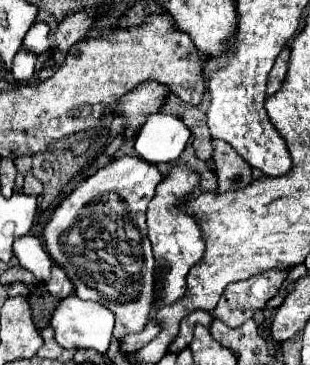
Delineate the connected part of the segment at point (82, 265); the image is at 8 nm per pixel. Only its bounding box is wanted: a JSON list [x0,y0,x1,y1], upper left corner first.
[44,157,162,339]

